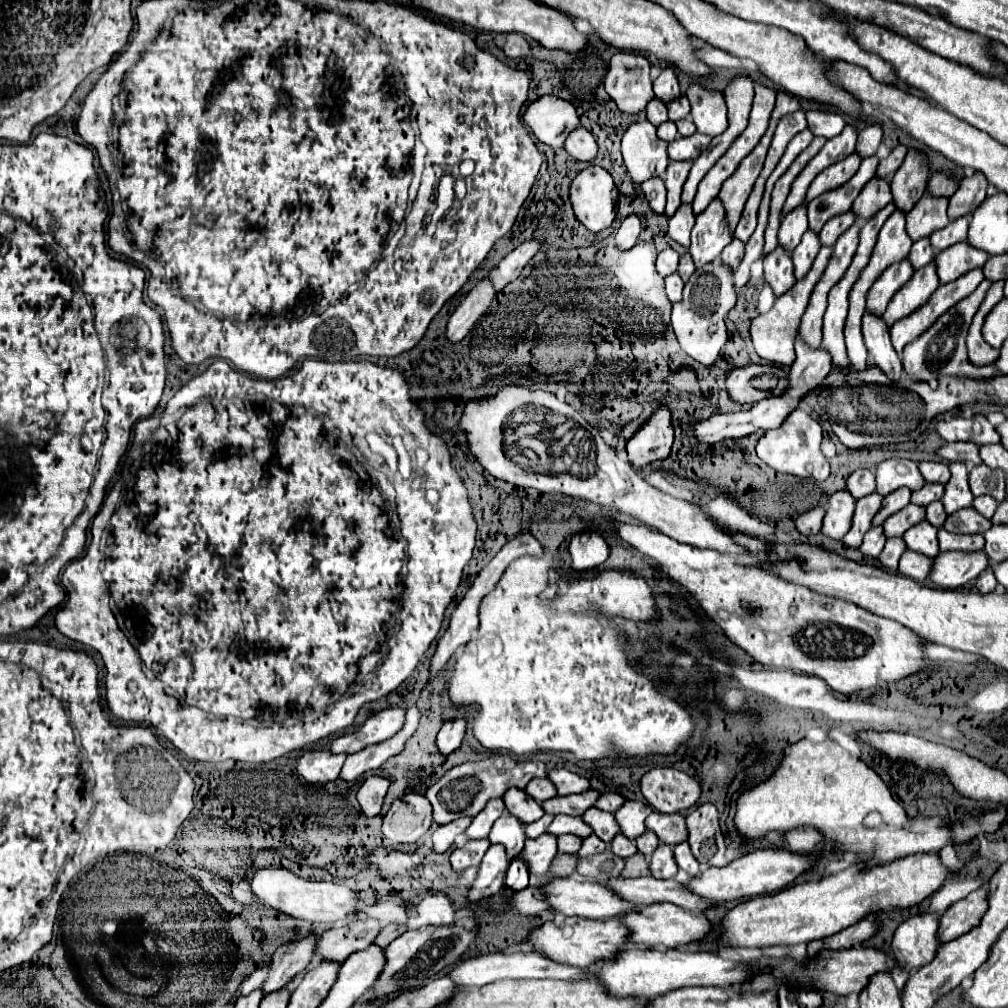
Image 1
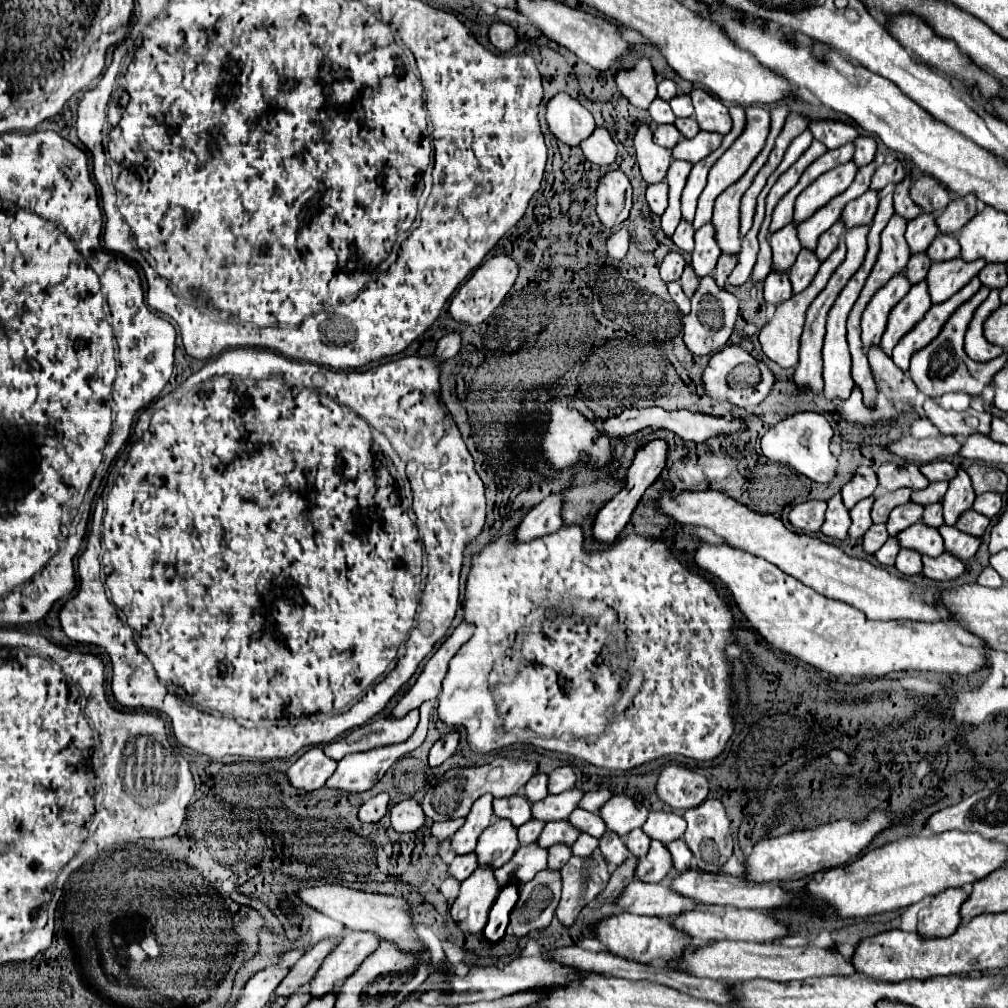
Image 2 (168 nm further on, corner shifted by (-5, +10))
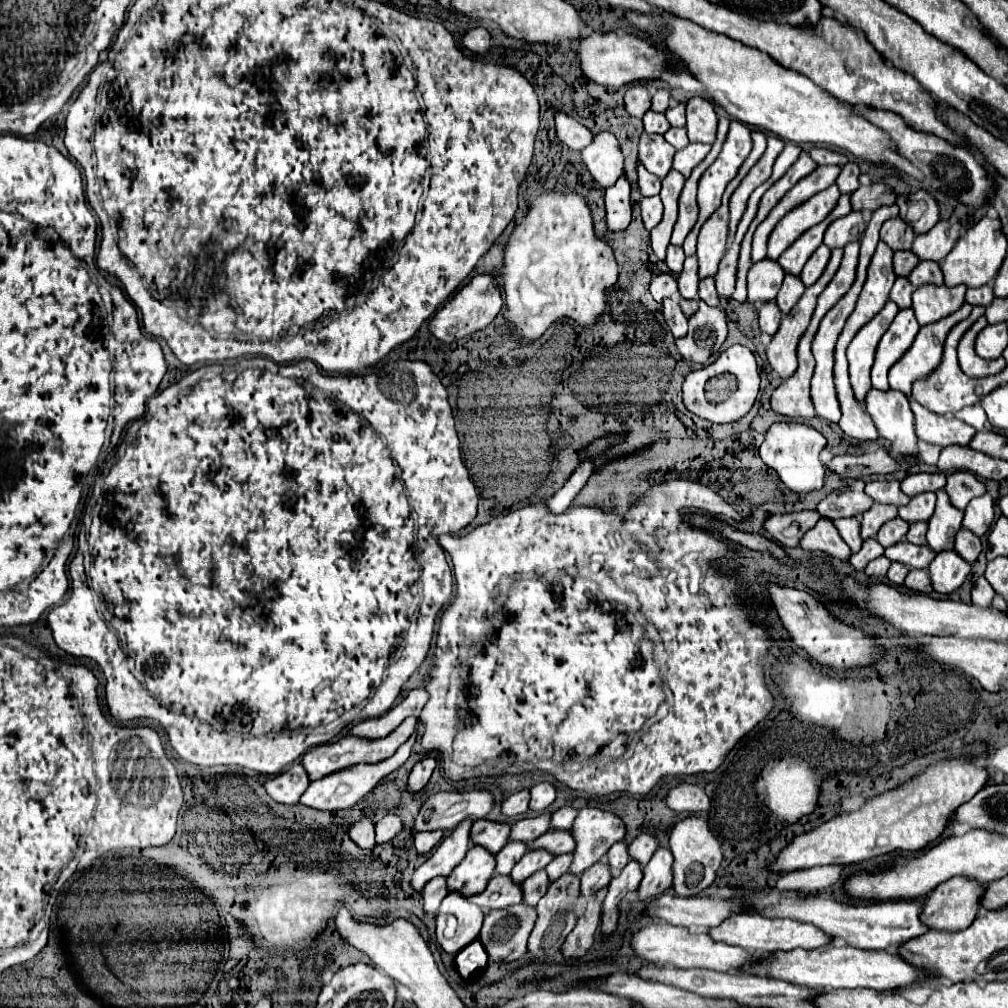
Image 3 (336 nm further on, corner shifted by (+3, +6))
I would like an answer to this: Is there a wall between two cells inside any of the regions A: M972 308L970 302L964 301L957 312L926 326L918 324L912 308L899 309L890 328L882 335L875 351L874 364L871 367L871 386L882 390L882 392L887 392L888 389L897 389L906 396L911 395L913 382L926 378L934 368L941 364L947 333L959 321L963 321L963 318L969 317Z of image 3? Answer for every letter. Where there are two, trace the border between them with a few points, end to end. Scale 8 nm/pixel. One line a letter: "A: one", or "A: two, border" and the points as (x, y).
A: two, border (920, 326), (909, 347), (889, 367), (886, 380), (891, 388)

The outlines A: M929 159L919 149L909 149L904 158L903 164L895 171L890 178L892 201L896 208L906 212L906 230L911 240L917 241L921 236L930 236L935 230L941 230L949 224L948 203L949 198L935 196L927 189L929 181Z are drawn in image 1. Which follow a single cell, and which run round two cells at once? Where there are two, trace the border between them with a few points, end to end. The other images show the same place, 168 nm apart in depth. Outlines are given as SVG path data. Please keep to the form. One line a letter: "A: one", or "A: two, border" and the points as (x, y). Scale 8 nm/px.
A: two, border (927, 191), (915, 202), (906, 212)

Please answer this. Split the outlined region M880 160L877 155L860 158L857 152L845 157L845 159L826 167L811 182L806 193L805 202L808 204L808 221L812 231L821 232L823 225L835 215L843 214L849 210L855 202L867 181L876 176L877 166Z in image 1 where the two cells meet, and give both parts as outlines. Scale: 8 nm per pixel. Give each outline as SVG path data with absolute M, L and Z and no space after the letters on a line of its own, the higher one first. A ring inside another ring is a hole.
M857 152L851 153L851 155L845 157L845 159L826 167L815 177L811 182L809 190L806 193L805 202L811 202L812 199L822 195L824 191L830 191L836 189L844 183L847 183L861 166L862 158Z
M877 155L862 158L859 170L847 183L836 189L824 191L811 202L808 202L808 221L812 231L821 232L823 225L835 215L843 214L849 210L855 202L867 181L876 176L877 166L880 160Z

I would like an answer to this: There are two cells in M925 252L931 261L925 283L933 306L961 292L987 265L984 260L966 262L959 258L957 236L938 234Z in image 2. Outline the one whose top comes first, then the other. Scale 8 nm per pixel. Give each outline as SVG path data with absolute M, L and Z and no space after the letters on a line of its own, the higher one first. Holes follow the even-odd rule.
M938 234L930 244L930 248L925 252L931 262L942 262L959 258L957 236L943 236Z
M961 258L931 262L925 279L931 305L949 301L950 297L966 288L986 265L984 260L966 262Z

